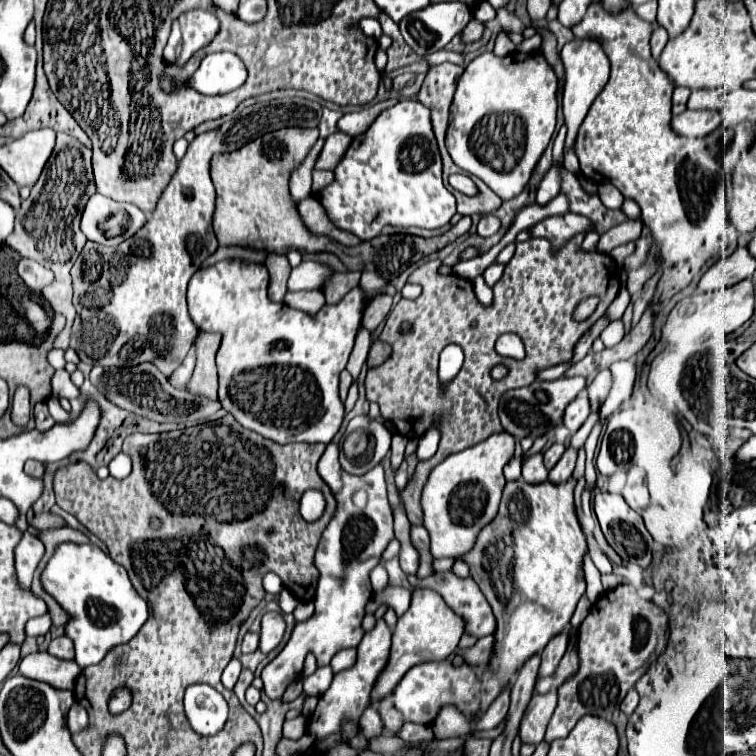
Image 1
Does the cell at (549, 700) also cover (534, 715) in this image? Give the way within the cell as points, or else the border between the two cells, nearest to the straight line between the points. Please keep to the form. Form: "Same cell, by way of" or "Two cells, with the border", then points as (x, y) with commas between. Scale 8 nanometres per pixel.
Same cell, by way of (540, 706)

